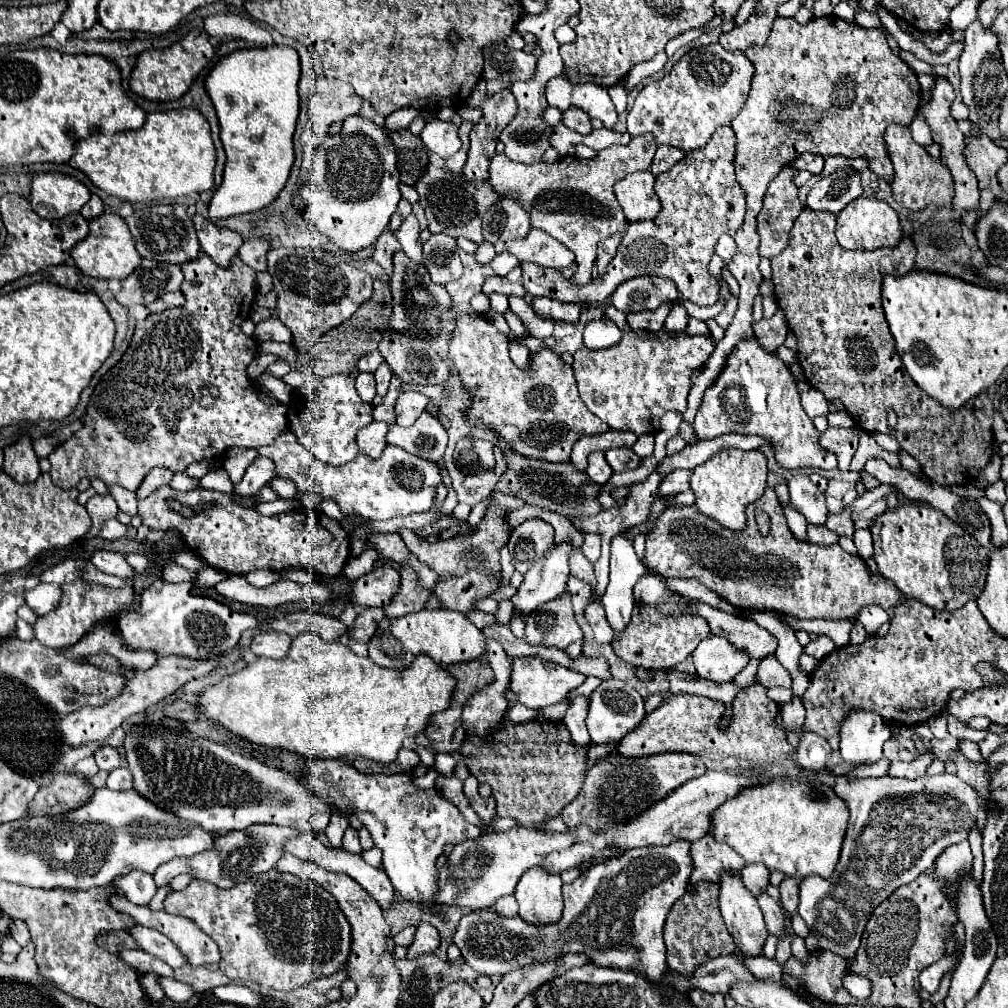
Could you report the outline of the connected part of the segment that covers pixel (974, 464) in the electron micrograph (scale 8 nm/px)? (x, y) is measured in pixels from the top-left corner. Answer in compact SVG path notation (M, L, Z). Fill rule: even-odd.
M803 209L789 233L789 245L785 247L785 251L781 251L781 255L771 259L775 297L777 305L785 313L789 329L795 333L799 341L797 357L803 367L805 379L811 383L811 387L819 389L829 401L839 399L861 429L877 429L881 433L893 435L899 441L899 445L911 457L915 457L915 461L921 465L923 475L929 481L945 487L967 485L973 483L973 479L983 471L983 467L989 463L993 455L993 403L987 397L987 393L981 393L969 403L965 403L959 411L949 411L941 407L935 399L925 395L913 383L913 379L909 379L905 367L901 367L901 359L895 351L893 335L889 331L881 307L881 283L883 275L903 277L905 273L913 271L913 263L915 247L909 237L903 237L903 241L893 249L845 251L843 247L839 247L835 239L833 213ZM889 409L897 413L895 429L891 429L887 423Z

